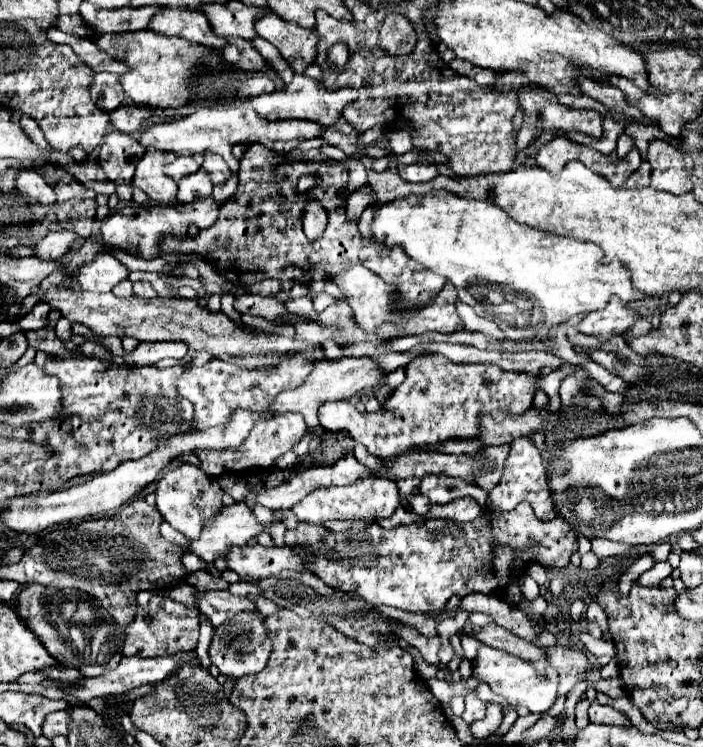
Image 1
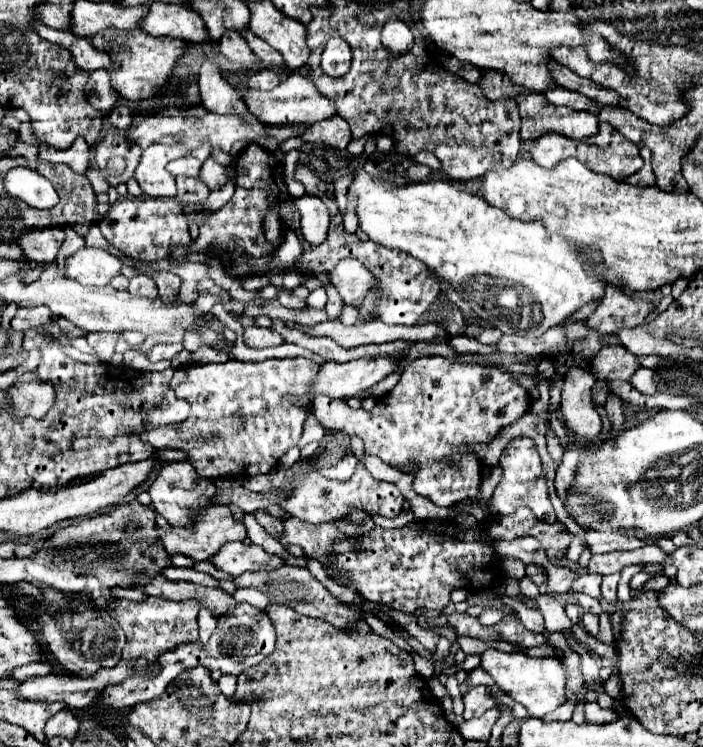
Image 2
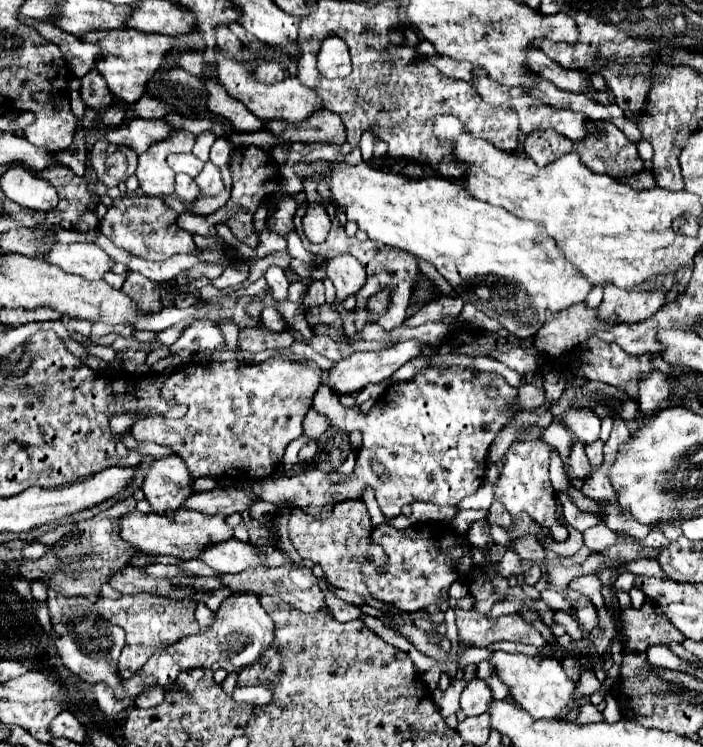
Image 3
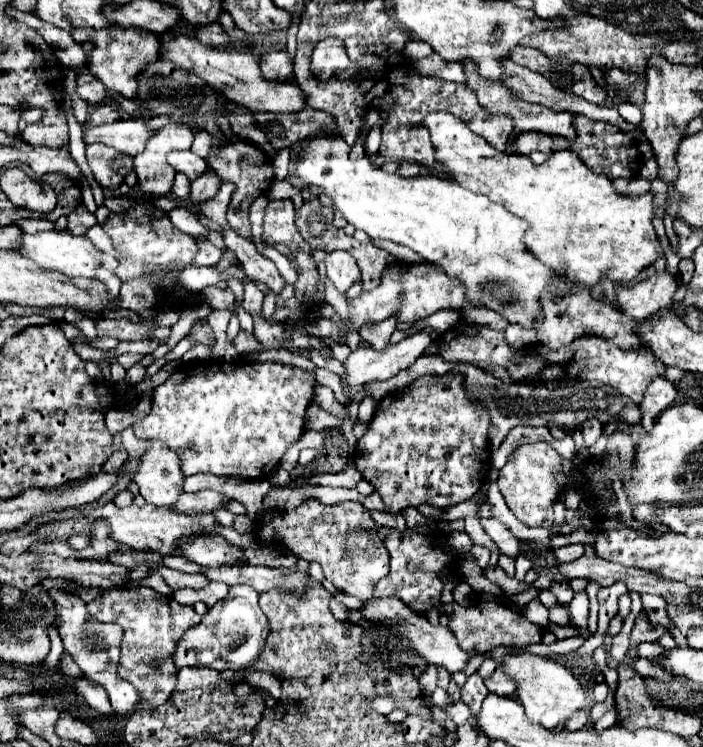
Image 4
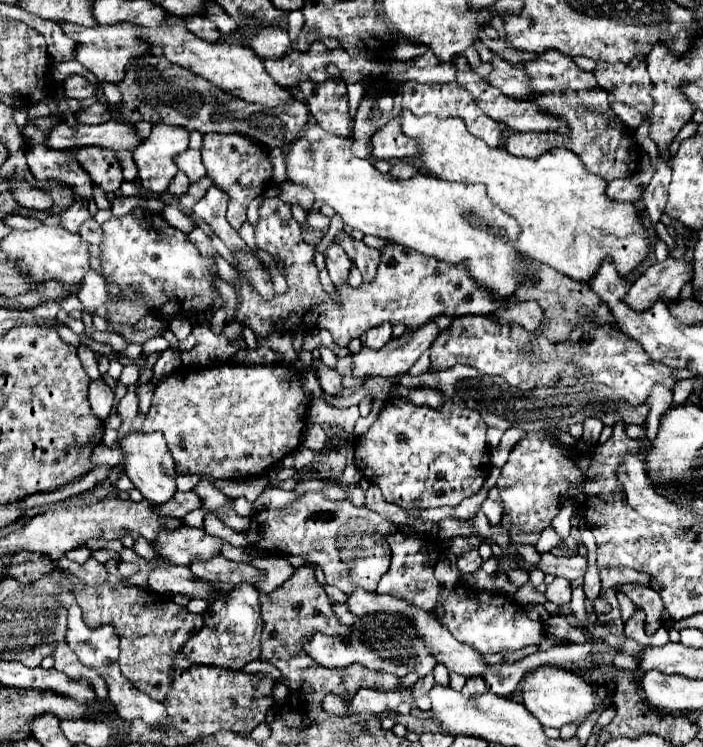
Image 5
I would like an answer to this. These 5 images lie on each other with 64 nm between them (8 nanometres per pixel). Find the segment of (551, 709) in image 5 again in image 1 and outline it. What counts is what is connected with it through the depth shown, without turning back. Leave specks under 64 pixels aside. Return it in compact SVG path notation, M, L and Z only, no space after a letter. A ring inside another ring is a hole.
M488 646L478 648L478 654L472 660L472 676L488 684L494 694L502 696L508 702L508 706L526 706L530 712L546 712L554 704L558 692L558 674L554 668L548 668L548 678L538 678L532 662Z

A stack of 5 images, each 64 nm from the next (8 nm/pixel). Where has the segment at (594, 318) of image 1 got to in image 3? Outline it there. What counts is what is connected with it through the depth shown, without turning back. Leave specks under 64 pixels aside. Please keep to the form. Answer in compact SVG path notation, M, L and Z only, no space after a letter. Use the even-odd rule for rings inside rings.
M604 284L604 300L598 306L598 320L608 324L644 322L664 306L664 292L638 292L622 290Z

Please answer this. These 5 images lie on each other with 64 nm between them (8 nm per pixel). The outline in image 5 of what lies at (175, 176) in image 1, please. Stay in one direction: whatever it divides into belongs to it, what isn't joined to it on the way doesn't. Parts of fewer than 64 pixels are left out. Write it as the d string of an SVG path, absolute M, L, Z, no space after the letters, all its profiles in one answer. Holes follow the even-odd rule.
M188 148L180 154L176 154L176 164L190 178L191 183L206 176L206 170L204 170L204 164L202 164L198 150Z

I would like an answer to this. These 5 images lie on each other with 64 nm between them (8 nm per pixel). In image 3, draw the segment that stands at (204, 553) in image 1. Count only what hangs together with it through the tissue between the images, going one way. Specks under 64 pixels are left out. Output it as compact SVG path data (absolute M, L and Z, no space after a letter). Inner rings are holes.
M186 508L170 512L168 516L134 512L124 516L120 524L122 524L120 536L126 542L140 548L142 552L168 554L168 556L178 556L182 560L196 560L200 558L200 550L204 550L204 546L212 546L216 542L226 542L234 538L234 528L226 524L226 514L202 514Z

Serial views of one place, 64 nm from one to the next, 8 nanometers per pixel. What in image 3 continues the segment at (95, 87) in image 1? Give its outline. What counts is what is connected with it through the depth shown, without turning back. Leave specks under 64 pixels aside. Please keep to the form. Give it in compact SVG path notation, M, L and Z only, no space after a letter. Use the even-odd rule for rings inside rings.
M90 70L82 78L80 96L82 96L84 104L88 108L94 108L94 110L108 108L114 102L114 94L108 90L108 84L104 82L104 78L100 78L100 74L96 74L96 70Z

